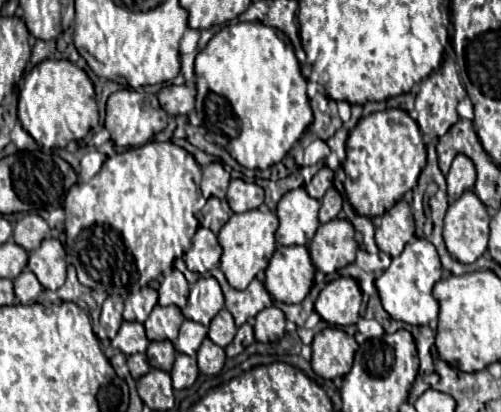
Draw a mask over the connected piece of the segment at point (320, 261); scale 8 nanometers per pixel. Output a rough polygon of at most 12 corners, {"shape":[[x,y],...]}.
{"shape":[[351,222],[319,226],[309,244],[317,270],[333,274],[355,262]]}

